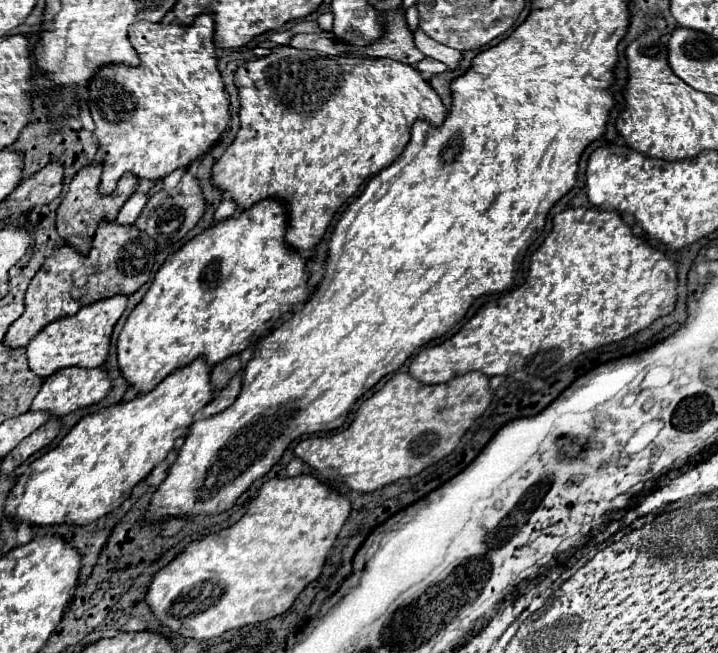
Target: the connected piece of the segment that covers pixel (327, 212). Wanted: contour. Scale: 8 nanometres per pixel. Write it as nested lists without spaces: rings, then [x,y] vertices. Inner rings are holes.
[[[335,42],[333,46],[341,54],[327,56],[325,60],[319,60],[315,50],[297,50],[293,46],[277,46],[277,48],[271,50],[269,56],[263,56],[263,58],[257,58],[253,62],[239,66],[237,72],[235,72],[235,86],[237,86],[239,98],[241,98],[241,108],[239,108],[241,128],[239,128],[235,140],[231,142],[231,146],[227,146],[223,156],[213,166],[213,184],[217,188],[221,188],[223,192],[227,192],[239,204],[239,208],[243,208],[243,210],[251,208],[255,202],[265,200],[265,198],[281,198],[283,202],[287,202],[287,206],[289,206],[289,228],[287,228],[285,240],[295,250],[311,250],[323,238],[323,234],[325,234],[331,218],[335,216],[335,212],[341,208],[341,204],[345,200],[349,200],[357,192],[357,188],[363,184],[363,180],[377,174],[379,170],[391,166],[401,156],[401,152],[405,150],[405,146],[409,142],[411,126],[417,118],[423,118],[423,120],[439,126],[439,124],[443,124],[445,114],[447,114],[447,108],[443,106],[439,94],[431,88],[431,84],[427,80],[423,80],[421,72],[415,66],[403,64],[403,62],[397,62],[397,60],[349,56],[349,54],[345,54],[345,50],[349,48],[349,44],[345,44],[345,42]]]

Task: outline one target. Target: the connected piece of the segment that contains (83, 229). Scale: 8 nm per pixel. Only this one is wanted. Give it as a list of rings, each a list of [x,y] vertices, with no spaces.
[[[89,164],[89,166],[85,166],[85,168],[81,168],[81,170],[73,176],[71,188],[69,188],[69,192],[65,194],[65,198],[63,198],[63,202],[59,204],[59,208],[57,208],[57,232],[59,232],[59,236],[61,236],[67,244],[75,246],[81,254],[87,254],[87,252],[89,252],[89,248],[91,248],[91,238],[93,238],[99,222],[105,220],[105,218],[107,218],[107,220],[115,220],[119,208],[121,208],[121,206],[125,204],[125,200],[135,192],[135,188],[137,188],[137,184],[139,184],[137,176],[125,174],[125,176],[119,180],[115,192],[103,196],[103,194],[99,194],[99,190],[97,190],[97,186],[99,186],[99,176],[101,176],[101,166],[99,166],[99,164],[97,164],[97,166],[95,166],[95,164]]]

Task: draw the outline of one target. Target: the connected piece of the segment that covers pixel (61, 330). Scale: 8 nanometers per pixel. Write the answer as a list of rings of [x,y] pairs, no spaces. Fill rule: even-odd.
[[[111,296],[109,300],[97,300],[95,304],[83,306],[75,316],[67,316],[61,320],[53,320],[47,328],[43,328],[35,340],[27,344],[27,360],[29,368],[47,378],[55,370],[67,366],[81,366],[81,368],[97,368],[107,360],[111,332],[121,314],[127,308],[125,296]]]

